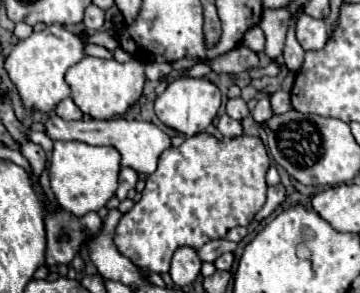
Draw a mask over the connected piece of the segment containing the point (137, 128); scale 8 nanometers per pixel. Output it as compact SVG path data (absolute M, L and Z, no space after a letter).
M51 114L45 120L45 134L55 142L55 140L75 140L75 142L85 142L91 146L115 146L117 152L121 154L121 166L131 166L135 172L139 174L153 174L157 168L157 160L159 154L163 154L163 150L167 150L171 146L169 136L159 130L155 124L151 122L139 122L139 120L75 120L75 122L67 122L63 118L59 118L57 114Z

